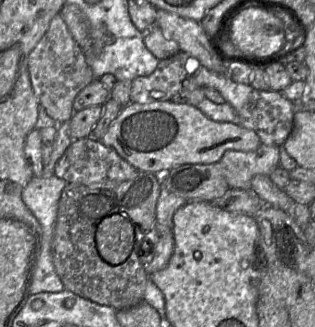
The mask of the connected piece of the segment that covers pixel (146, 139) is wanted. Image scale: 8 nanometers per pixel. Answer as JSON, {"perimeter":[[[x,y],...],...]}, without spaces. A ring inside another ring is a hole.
{"perimeter":[[[156,101],[148,104],[130,102],[100,139],[138,171],[163,175],[183,164],[212,164],[228,150],[254,151],[262,144],[255,131],[239,124],[208,118],[197,106]]]}

